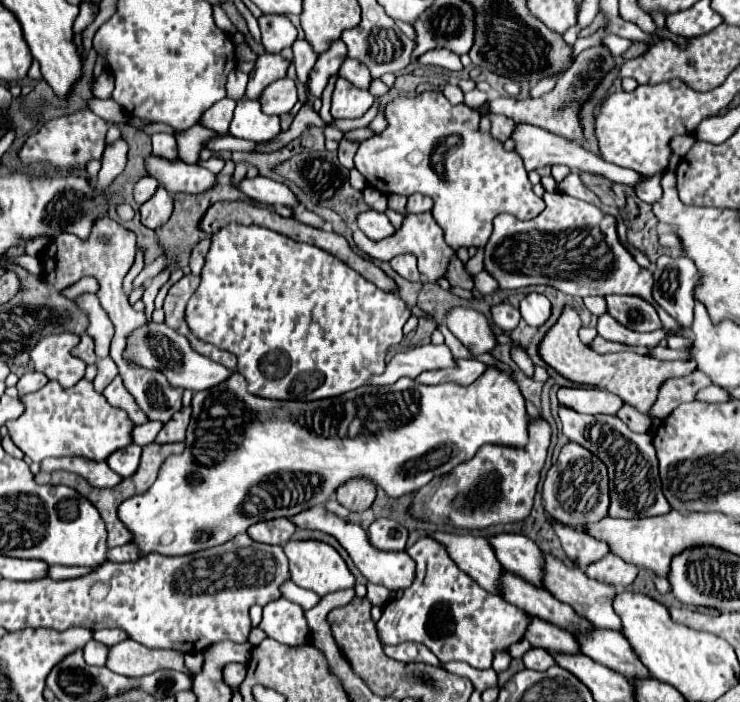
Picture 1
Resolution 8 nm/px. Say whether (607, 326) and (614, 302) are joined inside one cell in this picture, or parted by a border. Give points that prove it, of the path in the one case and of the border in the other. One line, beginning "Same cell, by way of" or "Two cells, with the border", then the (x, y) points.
Two cells, with the border (608, 314), (614, 317), (621, 325), (633, 331), (650, 333), (661, 328)

